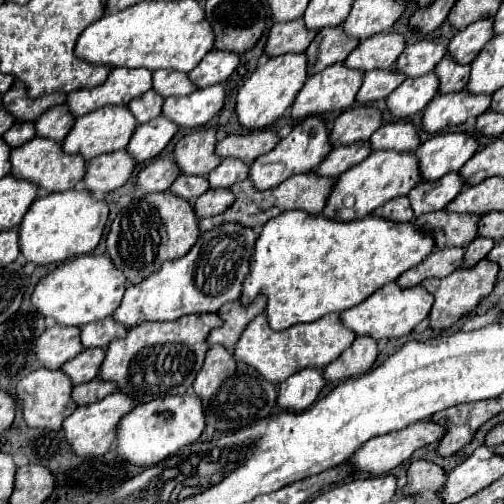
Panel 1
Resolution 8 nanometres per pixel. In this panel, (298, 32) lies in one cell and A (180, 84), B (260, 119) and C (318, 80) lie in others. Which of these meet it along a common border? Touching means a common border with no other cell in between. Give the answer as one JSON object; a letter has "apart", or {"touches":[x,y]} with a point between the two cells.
{"A":"apart","B":{"touches":[285,54]},"C":"apart"}

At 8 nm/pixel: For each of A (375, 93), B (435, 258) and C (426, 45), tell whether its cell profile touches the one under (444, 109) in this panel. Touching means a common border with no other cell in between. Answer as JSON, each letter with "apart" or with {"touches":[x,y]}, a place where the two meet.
{"A":"apart","B":"apart","C":"apart"}

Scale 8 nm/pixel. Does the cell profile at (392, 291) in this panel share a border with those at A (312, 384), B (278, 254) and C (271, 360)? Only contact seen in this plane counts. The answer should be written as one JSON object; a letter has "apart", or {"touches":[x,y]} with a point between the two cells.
{"A":"apart","B":{"touches":[368,297]},"C":{"touches":[347,326]}}

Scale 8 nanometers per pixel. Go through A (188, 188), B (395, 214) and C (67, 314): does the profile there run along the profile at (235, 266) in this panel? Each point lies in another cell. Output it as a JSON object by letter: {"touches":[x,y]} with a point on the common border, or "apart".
{"A":"apart","B":"apart","C":{"touches":[121,300]}}

